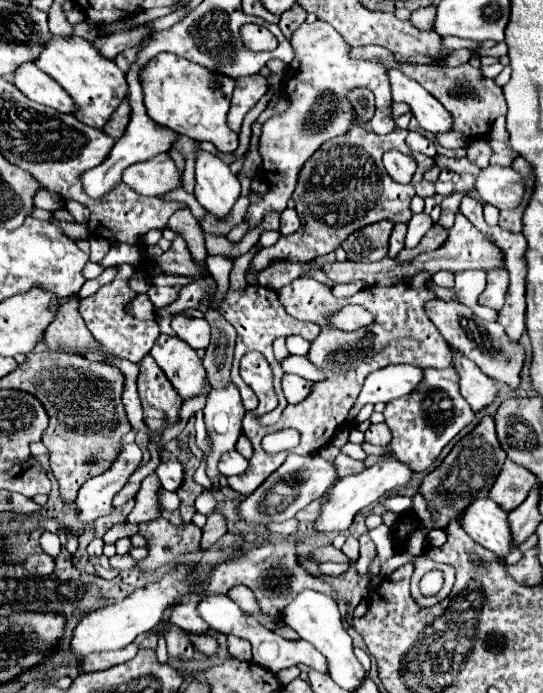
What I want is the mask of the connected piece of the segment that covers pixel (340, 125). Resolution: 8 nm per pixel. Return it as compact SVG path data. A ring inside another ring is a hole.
M317 20L315 24L301 24L291 34L291 46L295 50L293 60L293 76L287 74L285 92L289 96L289 110L283 116L275 116L263 124L263 134L259 142L259 152L263 158L263 178L269 184L269 192L263 198L257 198L253 192L249 194L251 206L247 212L249 226L255 228L267 210L283 212L291 192L295 190L295 180L299 168L309 160L309 156L325 142L335 136L341 136L355 122L351 106L347 102L347 92L357 86L371 88L377 102L377 112L371 122L367 122L367 130L375 134L387 134L395 128L391 116L391 82L389 82L389 66L381 60L361 60L351 58L351 46L343 40L343 36L327 22Z

